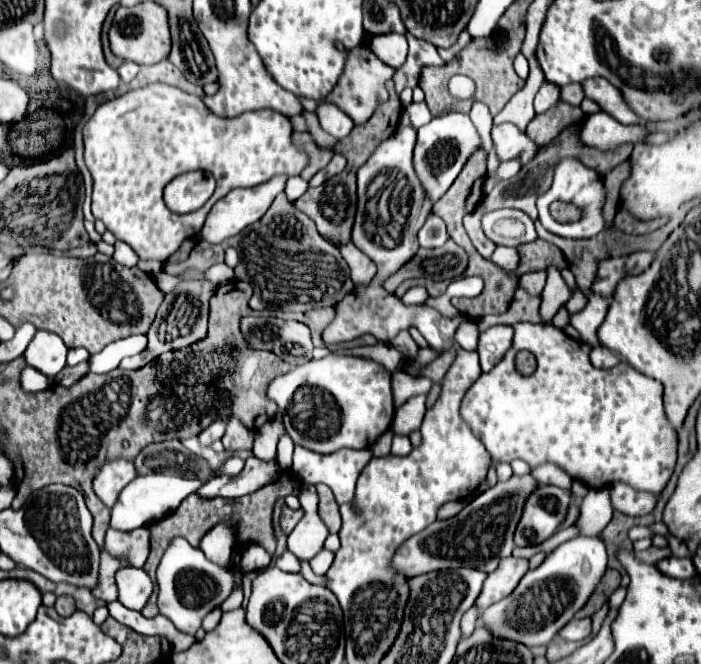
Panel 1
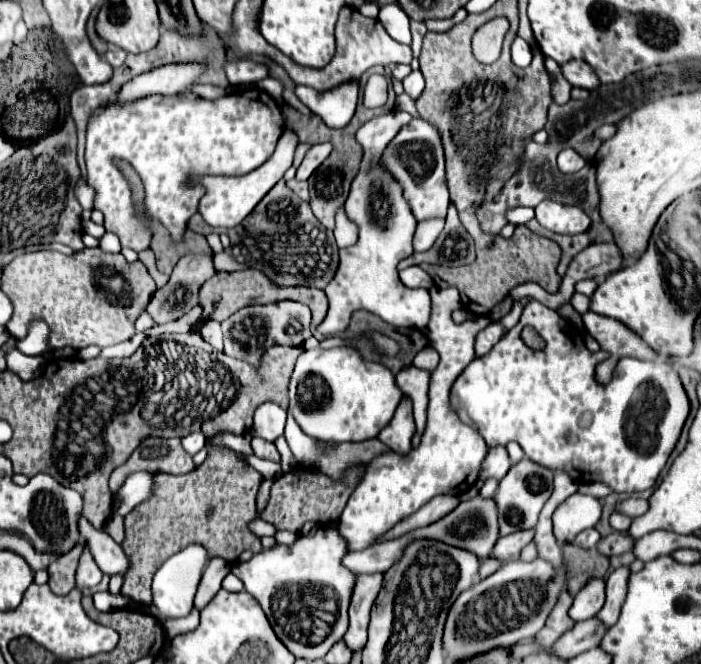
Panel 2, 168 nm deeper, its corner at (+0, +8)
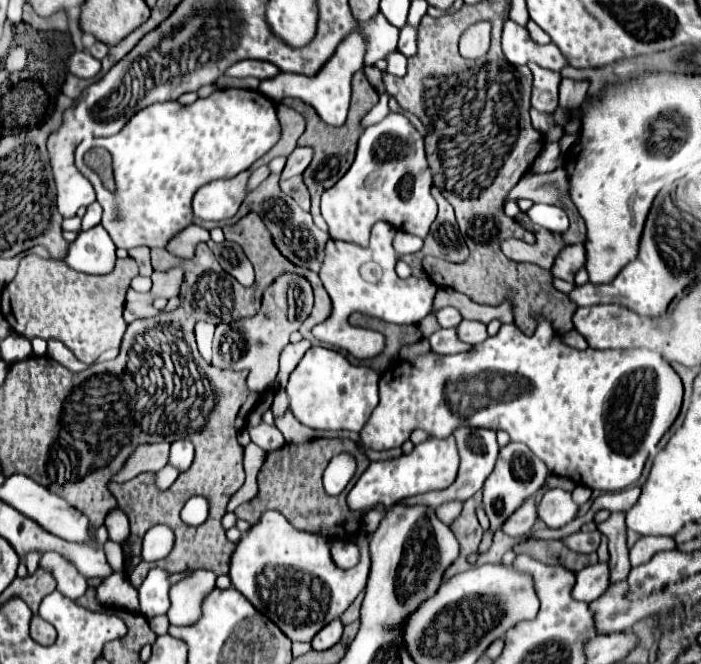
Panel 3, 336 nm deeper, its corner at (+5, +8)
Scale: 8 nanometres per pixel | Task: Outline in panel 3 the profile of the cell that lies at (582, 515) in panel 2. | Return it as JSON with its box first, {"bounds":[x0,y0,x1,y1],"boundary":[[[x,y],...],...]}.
{"bounds":[538,489,580,529],"boundary":[[[550,489],[540,503],[538,515],[550,529],[560,529],[560,527],[568,525],[570,521],[574,521],[578,511],[580,511],[580,505],[574,503],[574,499],[568,491]]]}

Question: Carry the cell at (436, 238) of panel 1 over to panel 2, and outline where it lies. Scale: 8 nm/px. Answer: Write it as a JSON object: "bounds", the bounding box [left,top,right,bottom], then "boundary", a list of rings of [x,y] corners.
{"bounds":[413,219,445,251],"boundary":[[[427,219],[427,221],[421,221],[415,229],[415,235],[413,235],[413,249],[415,251],[427,251],[433,247],[435,239],[439,237],[441,229],[443,229],[445,221],[443,219]]]}

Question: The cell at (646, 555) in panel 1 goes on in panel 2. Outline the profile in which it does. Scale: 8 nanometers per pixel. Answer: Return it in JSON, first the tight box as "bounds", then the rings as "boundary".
{"bounds":[595,533,635,557],"boundary":[[[611,533],[611,535],[603,537],[603,539],[595,545],[595,549],[597,549],[601,555],[611,557],[611,555],[621,555],[621,553],[625,553],[625,551],[631,549],[633,545],[635,545],[635,539],[629,537],[627,533]]]}

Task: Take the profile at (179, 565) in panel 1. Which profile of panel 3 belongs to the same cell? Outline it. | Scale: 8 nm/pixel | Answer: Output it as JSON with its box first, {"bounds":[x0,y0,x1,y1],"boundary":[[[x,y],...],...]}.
{"bounds":[138,567,172,619],"boundary":[[[162,567],[150,569],[148,577],[144,579],[142,587],[138,589],[140,595],[140,613],[146,619],[152,619],[156,615],[166,615],[170,609],[170,587],[172,583],[168,581],[170,573]]]}

